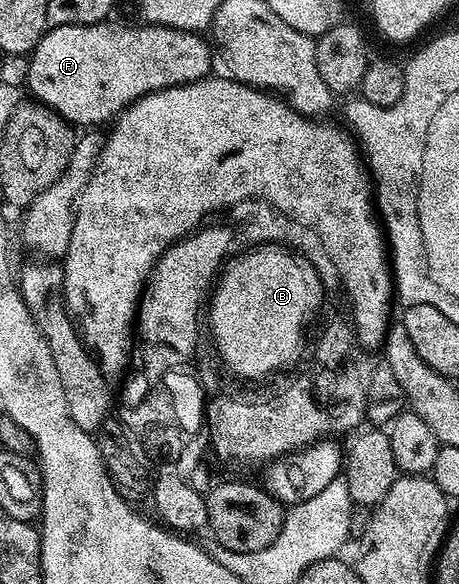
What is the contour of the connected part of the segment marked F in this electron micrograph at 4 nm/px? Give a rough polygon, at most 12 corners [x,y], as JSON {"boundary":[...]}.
{"boundary":[[74,23],[29,55],[26,90],[91,129],[208,78],[202,34]]}

